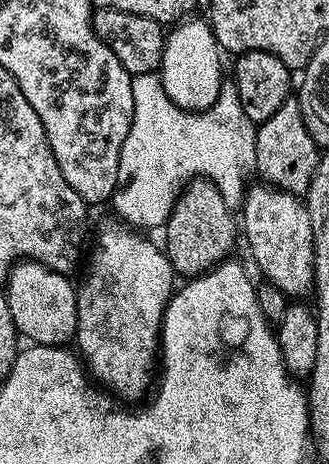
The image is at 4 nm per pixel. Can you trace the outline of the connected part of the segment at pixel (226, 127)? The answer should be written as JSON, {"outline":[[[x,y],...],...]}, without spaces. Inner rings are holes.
{"outline":[[[156,73],[152,74],[135,74],[133,75],[133,83],[131,84],[131,96],[133,97],[133,123],[127,132],[127,140],[123,140],[123,148],[119,152],[119,176],[117,177],[117,187],[111,199],[111,206],[117,209],[116,217],[124,220],[130,227],[145,228],[141,226],[157,226],[164,227],[165,222],[171,216],[173,205],[177,202],[177,195],[181,193],[183,187],[194,178],[206,178],[211,184],[215,184],[215,188],[219,192],[219,196],[223,196],[223,200],[231,208],[240,207],[247,189],[247,183],[250,181],[251,175],[254,173],[257,161],[255,160],[255,140],[257,139],[257,126],[247,116],[247,112],[243,112],[243,104],[239,104],[239,92],[231,84],[225,84],[221,87],[221,94],[215,100],[215,104],[209,110],[181,110],[167,96],[167,92],[163,88],[160,77]]]}

